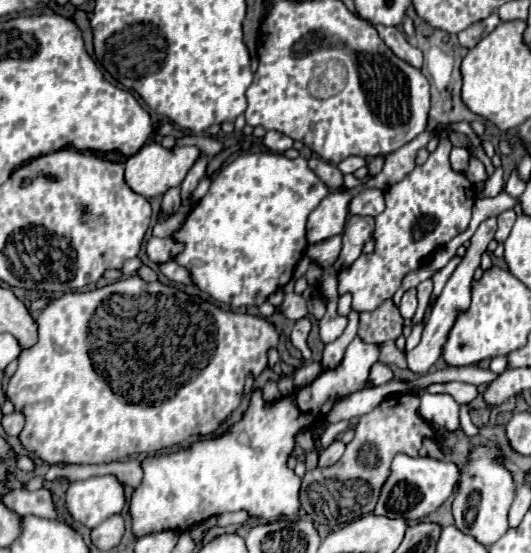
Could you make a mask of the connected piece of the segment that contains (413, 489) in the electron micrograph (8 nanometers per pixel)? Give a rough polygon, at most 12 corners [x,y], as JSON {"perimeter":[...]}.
{"perimeter":[[398,454],[376,516],[418,522],[456,488],[452,462]]}

